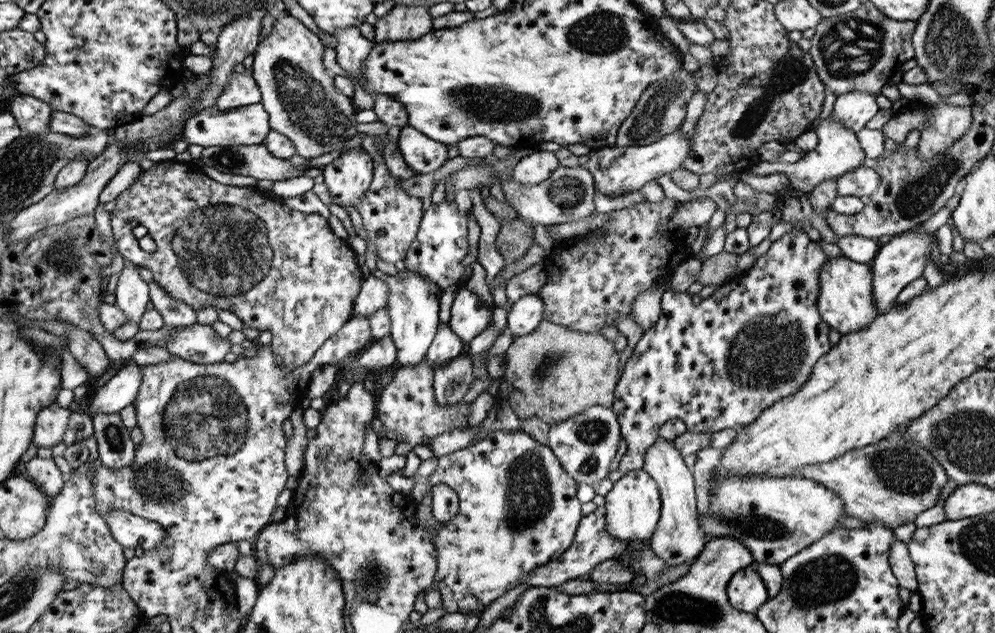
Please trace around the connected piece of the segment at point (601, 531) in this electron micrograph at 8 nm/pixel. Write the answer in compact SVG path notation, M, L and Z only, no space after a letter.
M600 506L592 514L584 516L580 520L580 526L576 530L569 550L566 550L559 559L552 560L544 567L536 568L536 571L532 571L524 583L530 587L555 587L572 579L586 579L589 572L604 560L618 560L622 557L623 552L625 552L625 544L620 539L610 536L605 530L605 515L605 508Z

